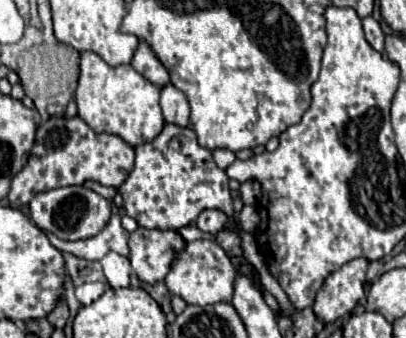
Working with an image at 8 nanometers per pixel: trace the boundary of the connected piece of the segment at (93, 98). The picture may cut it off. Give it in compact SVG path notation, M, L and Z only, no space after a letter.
M85 51L81 55L81 75L75 91L75 103L79 117L95 133L113 133L131 147L153 141L165 125L159 109L159 93L161 89L139 75L131 65L109 67L97 53Z

